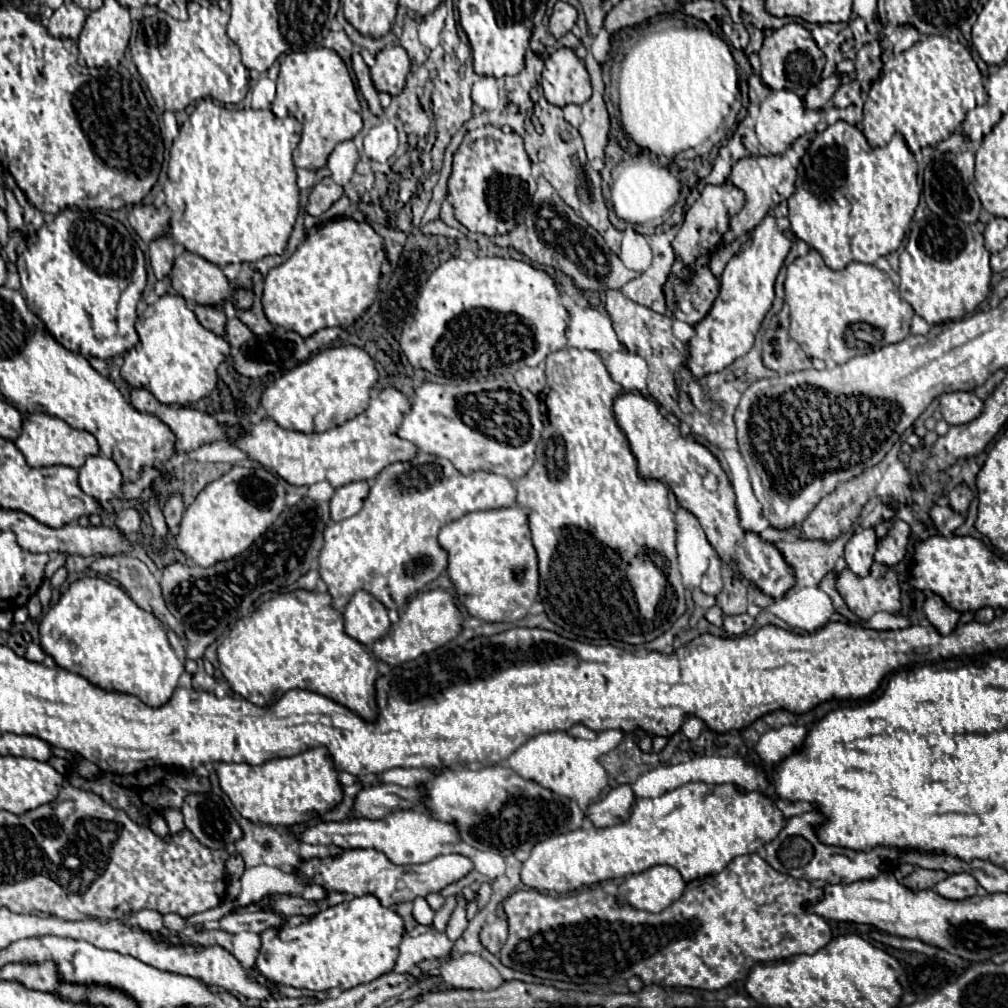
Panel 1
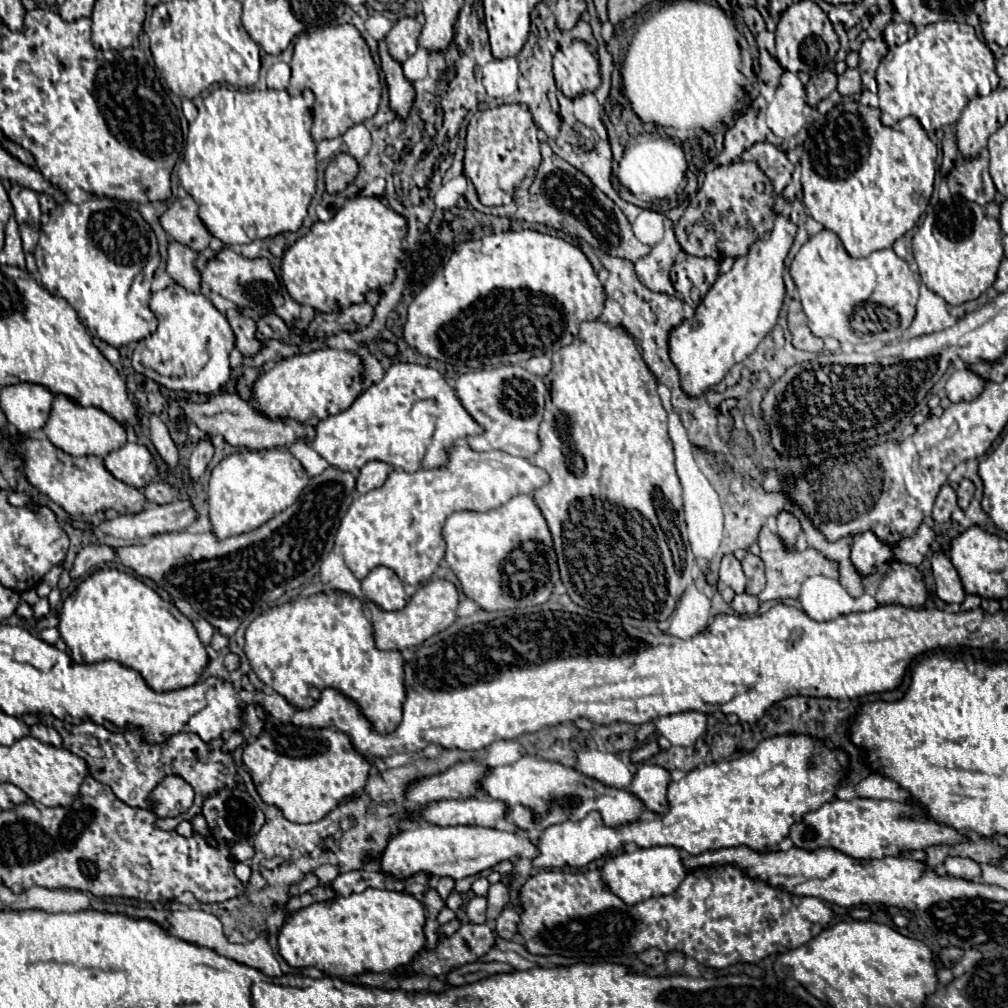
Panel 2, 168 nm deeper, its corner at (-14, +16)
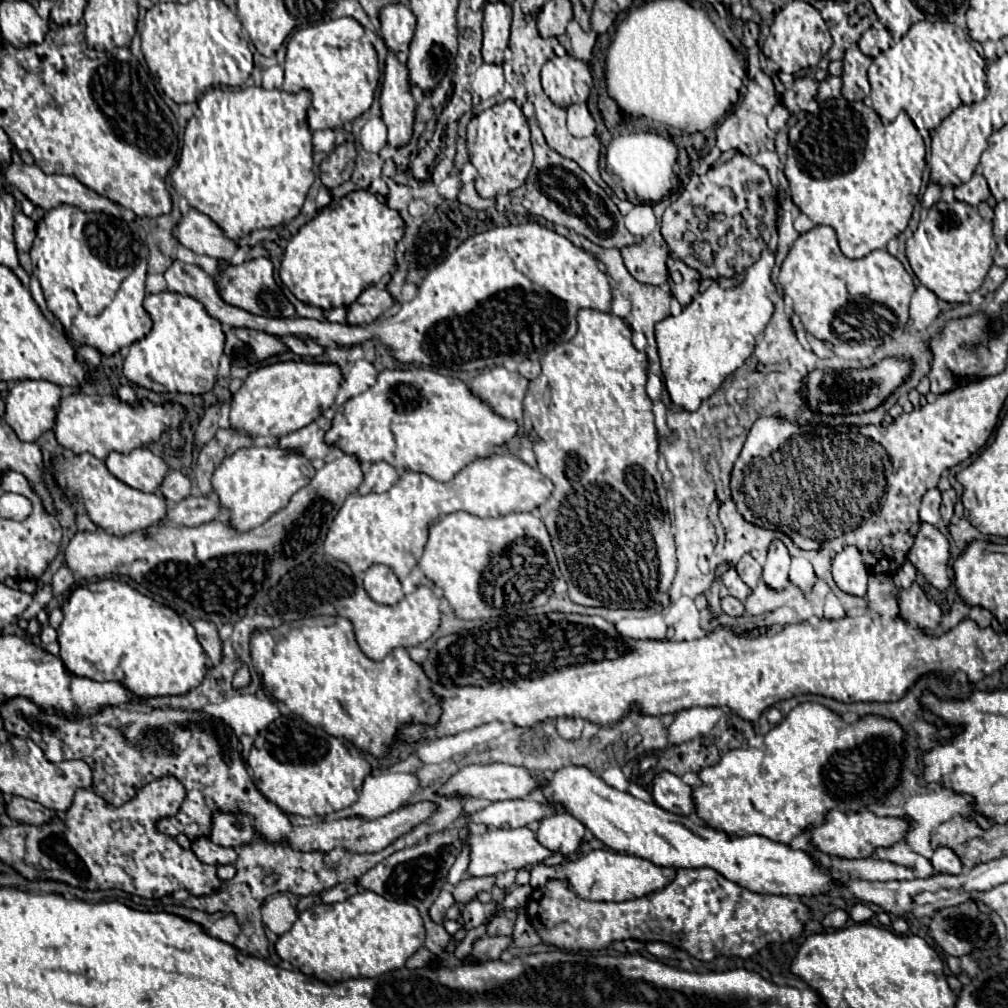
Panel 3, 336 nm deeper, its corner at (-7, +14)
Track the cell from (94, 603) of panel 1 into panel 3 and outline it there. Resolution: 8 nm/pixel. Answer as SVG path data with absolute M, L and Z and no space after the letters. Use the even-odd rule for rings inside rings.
M104 578L78 586L61 610L65 616L57 630L61 660L77 676L115 680L139 698L153 698L185 694L207 672L207 656L191 622L125 582Z

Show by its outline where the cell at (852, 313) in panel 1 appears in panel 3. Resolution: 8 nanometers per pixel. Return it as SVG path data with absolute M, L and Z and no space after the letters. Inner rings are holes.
M815 226L795 240L781 264L779 284L793 300L793 310L805 330L831 344L869 340L869 324L889 324L885 332L903 330L909 318L909 300L915 290L913 278L885 248L873 250L859 260L845 258L839 250L835 230L829 226Z

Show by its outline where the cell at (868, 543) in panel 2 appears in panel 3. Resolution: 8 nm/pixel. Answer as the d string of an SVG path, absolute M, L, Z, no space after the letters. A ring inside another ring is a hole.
M847 546L839 554L835 554L833 578L843 592L863 596L867 592L869 574L871 572L865 566L865 560L861 558L861 552L857 550L857 546Z

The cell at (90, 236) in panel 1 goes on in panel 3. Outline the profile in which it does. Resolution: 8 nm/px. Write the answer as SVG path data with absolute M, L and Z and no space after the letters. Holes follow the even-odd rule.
M67 204L47 210L43 220L37 224L37 236L29 252L33 262L33 276L37 276L43 288L49 310L59 318L63 330L67 332L67 336L73 338L75 344L95 344L95 348L103 356L111 356L113 352L119 352L123 347L130 346L151 331L152 320L143 310L147 259L141 258L146 263L139 264L139 252L144 251L141 250L141 244L143 240L133 230L133 226L129 224L121 226L119 218L103 212L85 212L77 206L67 206ZM113 296L119 308L115 308L115 312L104 312L109 302L113 300Z

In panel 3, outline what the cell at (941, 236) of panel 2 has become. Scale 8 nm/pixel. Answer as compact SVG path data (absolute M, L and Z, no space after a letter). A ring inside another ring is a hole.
M939 200L929 208L927 216L919 222L919 228L907 240L907 258L917 280L949 304L969 302L969 296L983 284L983 278L993 264L995 250L997 242L991 222L983 220L977 208L963 202L947 204Z

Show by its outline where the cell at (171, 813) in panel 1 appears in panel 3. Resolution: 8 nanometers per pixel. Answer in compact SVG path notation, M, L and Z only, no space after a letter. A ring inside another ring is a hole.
M205 836L193 840L191 850L193 850L195 856L197 856L201 862L205 862L205 864L221 866L221 864L235 864L235 862L237 862L237 852L235 852L233 848L217 846L217 844L213 844L209 838L205 838Z

